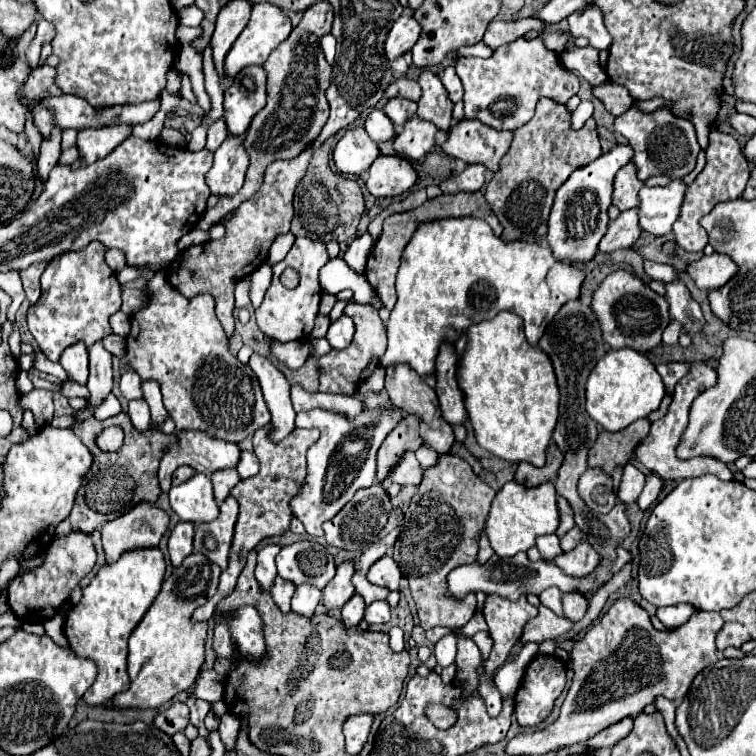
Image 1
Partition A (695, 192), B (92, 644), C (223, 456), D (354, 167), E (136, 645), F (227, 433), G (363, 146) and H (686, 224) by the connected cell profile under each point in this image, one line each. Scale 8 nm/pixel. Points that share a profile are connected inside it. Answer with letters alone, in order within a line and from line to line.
A H
B
C
D G
E
F

